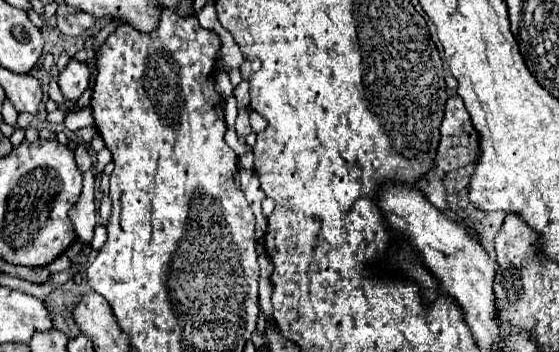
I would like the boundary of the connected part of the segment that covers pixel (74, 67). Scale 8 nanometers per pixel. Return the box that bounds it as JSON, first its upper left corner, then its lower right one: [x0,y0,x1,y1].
[58,60,88,100]

